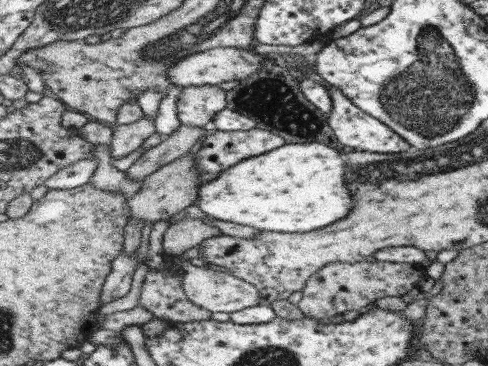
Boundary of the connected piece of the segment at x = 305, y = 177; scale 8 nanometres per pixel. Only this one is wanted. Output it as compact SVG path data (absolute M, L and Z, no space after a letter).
M290 143L266 155L222 171L214 182L200 188L198 207L222 222L242 223L262 231L308 233L324 229L354 209L346 187L348 163L338 149L324 143Z

